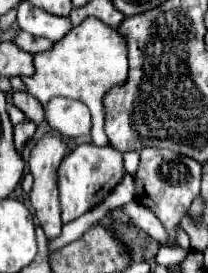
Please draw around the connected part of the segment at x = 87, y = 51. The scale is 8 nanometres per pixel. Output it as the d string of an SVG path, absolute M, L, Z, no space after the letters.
M90 16L80 26L72 28L60 42L56 42L52 50L36 54L34 66L36 74L22 78L28 92L42 104L48 104L56 96L84 102L92 114L92 144L108 144L104 134L104 96L110 88L122 86L128 78L128 52L124 34Z

